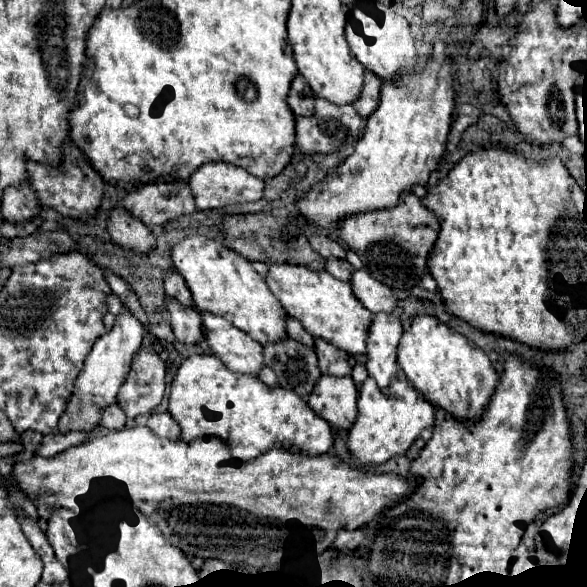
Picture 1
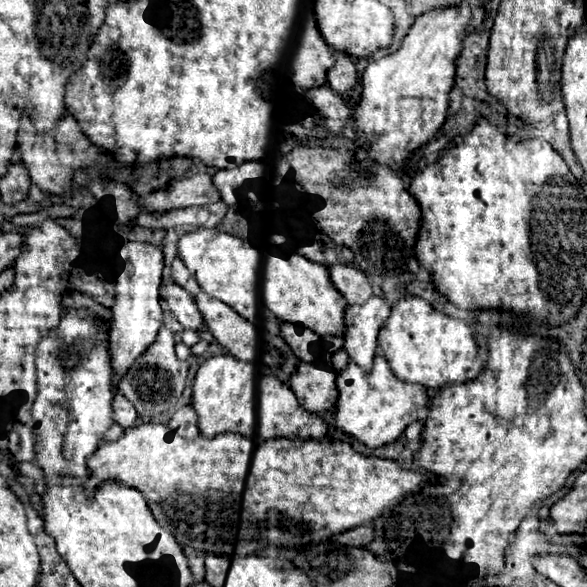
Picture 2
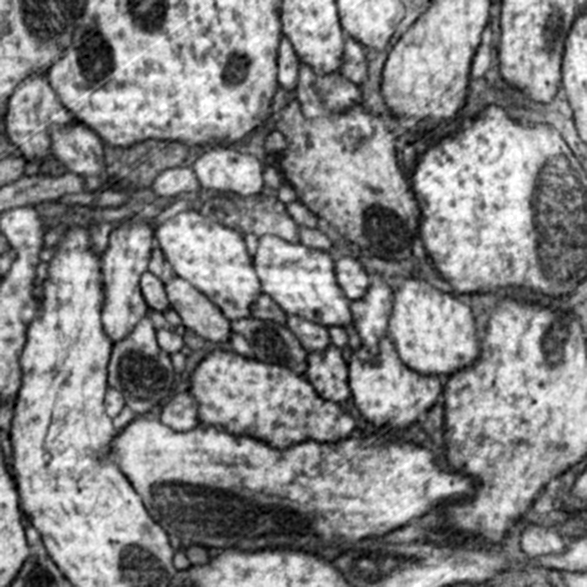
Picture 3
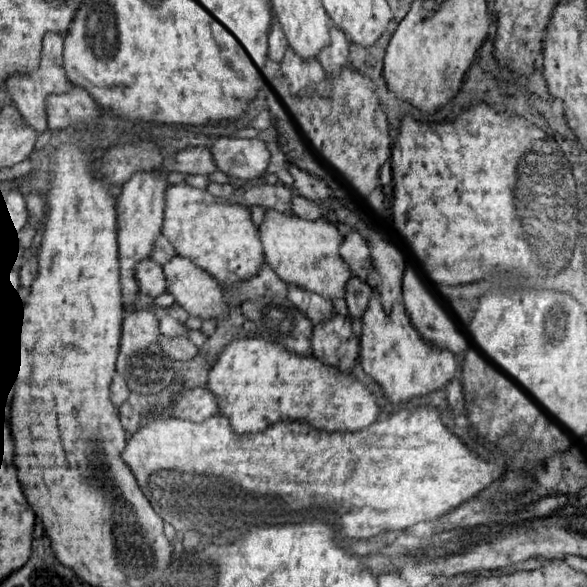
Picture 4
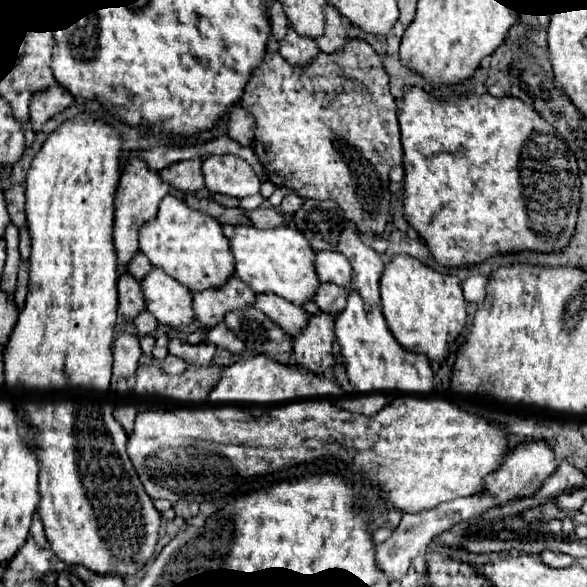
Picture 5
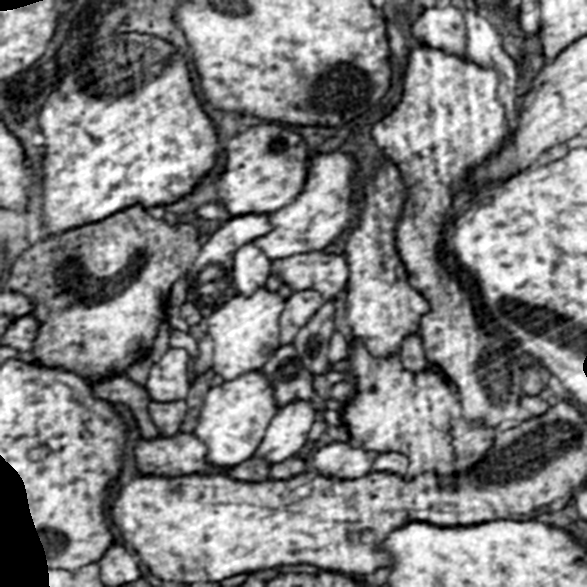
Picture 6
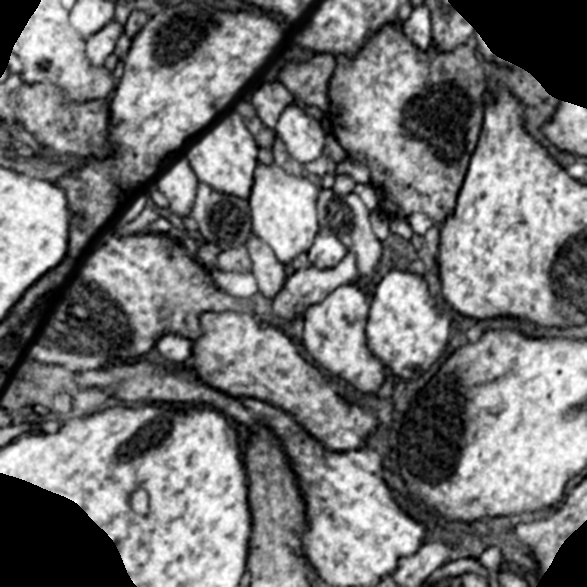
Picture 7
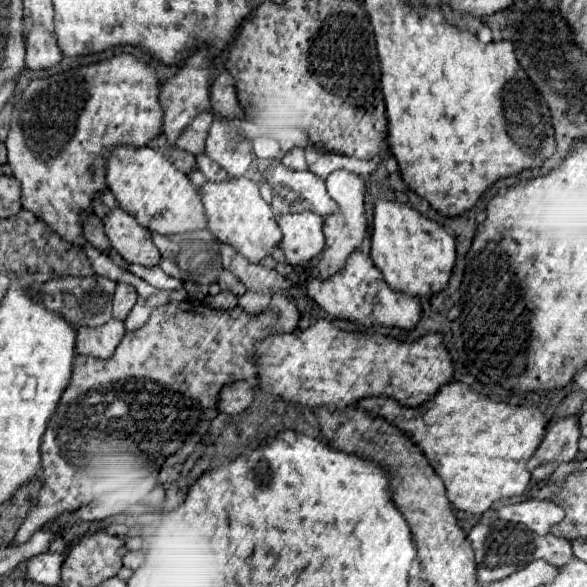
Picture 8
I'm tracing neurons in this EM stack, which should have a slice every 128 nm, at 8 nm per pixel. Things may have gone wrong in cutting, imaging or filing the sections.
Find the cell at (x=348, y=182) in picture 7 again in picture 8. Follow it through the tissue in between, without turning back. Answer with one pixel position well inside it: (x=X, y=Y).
(x=295, y=158)

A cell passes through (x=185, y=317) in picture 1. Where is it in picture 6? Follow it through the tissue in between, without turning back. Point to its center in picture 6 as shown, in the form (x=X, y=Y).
(x=288, y=468)

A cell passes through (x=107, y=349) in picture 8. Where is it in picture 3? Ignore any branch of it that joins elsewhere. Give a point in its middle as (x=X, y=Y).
(x=115, y=403)

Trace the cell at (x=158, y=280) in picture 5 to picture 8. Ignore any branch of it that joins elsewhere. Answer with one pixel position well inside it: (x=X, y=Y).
(x=134, y=243)

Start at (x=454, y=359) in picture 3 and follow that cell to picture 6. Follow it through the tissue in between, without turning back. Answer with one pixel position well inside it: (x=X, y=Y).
(x=265, y=167)

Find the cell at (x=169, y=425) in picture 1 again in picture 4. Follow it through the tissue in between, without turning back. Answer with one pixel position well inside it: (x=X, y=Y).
(x=196, y=404)

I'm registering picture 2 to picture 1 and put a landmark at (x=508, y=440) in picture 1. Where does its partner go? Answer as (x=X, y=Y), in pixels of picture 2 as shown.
(x=503, y=439)

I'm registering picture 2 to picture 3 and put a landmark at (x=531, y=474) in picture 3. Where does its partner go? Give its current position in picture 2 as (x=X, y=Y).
(x=526, y=473)

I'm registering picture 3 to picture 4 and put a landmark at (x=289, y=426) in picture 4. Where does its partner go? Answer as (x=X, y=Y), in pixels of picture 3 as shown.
(x=282, y=432)

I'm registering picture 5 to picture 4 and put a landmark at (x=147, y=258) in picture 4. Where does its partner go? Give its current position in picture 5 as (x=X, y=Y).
(x=137, y=285)

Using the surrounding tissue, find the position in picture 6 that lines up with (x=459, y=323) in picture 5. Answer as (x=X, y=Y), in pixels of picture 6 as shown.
(x=285, y=127)

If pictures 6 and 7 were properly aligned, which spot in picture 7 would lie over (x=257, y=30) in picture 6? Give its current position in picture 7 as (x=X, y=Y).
(x=518, y=428)

